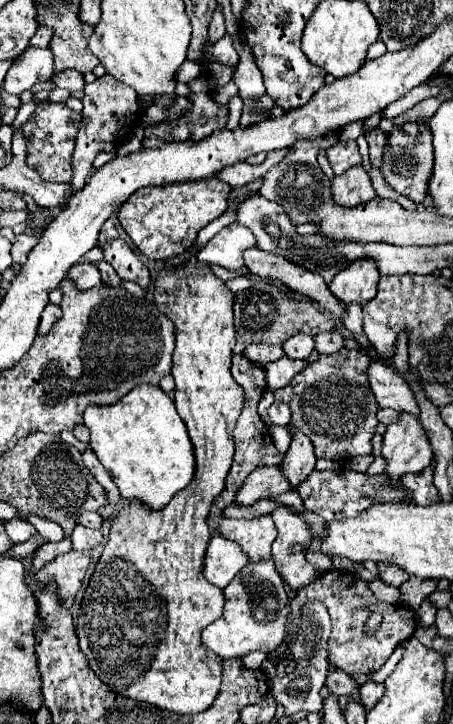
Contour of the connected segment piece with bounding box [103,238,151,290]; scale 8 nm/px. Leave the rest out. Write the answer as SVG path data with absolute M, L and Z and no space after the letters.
M117 238L113 242L109 242L105 248L105 260L115 268L115 272L119 274L121 280L129 280L139 284L143 290L149 288L151 284L151 276L149 270L145 268L145 264L133 254L133 250L129 248L129 244L123 238Z

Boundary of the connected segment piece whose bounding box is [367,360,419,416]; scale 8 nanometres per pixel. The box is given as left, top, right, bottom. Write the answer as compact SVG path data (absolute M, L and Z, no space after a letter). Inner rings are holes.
M373 360L367 368L369 386L379 408L393 408L397 412L419 414L415 396L407 382L383 360Z

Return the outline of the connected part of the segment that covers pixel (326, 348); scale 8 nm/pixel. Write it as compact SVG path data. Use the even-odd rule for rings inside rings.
M323 332L315 336L315 350L319 354L335 354L345 346L345 338L339 332Z

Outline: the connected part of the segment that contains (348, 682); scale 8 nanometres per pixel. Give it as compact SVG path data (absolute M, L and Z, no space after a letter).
M335 670L327 676L327 688L337 694L337 696L343 696L343 694L349 694L351 698L359 700L359 686L349 678L347 672L343 670Z

